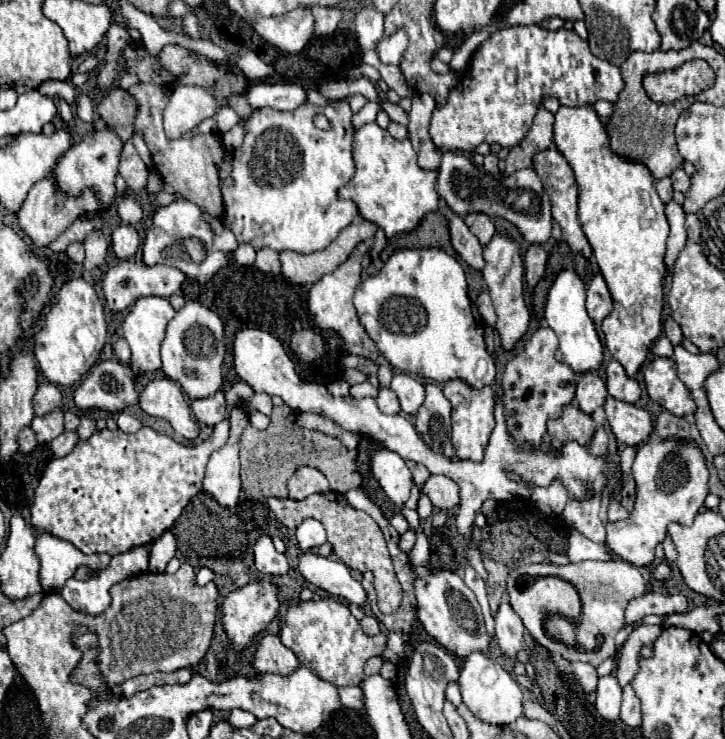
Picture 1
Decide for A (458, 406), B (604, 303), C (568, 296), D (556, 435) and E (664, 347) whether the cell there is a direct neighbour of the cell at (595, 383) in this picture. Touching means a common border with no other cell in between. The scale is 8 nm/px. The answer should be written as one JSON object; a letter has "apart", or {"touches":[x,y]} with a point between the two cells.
{"A":"apart","B":"apart","C":{"touches":[586,372]},"D":{"touches":[580,409]},"E":"apart"}

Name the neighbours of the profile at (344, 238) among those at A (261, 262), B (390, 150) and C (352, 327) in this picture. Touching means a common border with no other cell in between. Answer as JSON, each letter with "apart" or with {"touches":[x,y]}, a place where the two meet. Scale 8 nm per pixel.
{"A":{"touches":[279,262]},"B":{"touches":[369,221]},"C":{"touches":[340,264]}}

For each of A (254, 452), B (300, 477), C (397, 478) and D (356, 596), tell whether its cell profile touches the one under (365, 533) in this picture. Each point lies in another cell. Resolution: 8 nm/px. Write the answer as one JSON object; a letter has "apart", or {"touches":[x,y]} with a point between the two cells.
{"A":{"touches":[276,498]},"B":{"touches":[309,495]},"C":"apart","D":{"touches":[342,561]}}

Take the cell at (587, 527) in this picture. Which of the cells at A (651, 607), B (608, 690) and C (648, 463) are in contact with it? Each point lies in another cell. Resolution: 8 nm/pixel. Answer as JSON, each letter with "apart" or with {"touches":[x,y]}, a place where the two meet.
{"A":"apart","B":"apart","C":{"touches":[605,534]}}

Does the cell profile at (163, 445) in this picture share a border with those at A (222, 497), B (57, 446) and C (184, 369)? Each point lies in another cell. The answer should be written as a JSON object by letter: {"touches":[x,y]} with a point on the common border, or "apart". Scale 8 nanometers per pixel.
{"A":{"touches":[213,451]},"B":{"touches":[67,453]},"C":"apart"}

